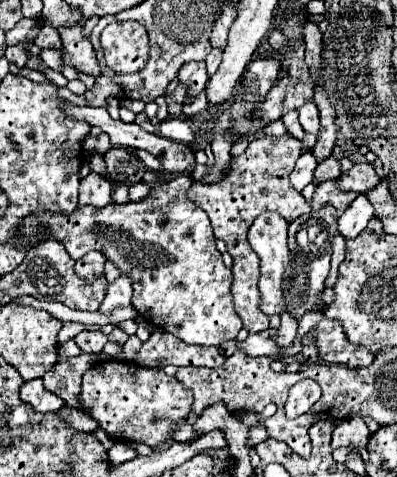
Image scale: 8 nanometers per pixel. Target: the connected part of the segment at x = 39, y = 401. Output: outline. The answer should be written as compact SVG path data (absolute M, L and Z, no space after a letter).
M33 379L33 381L23 383L23 387L21 387L21 401L31 405L33 409L37 409L39 413L57 411L59 407L65 405L61 397L57 397L55 393L51 393L51 391L47 391L43 387L41 379Z

